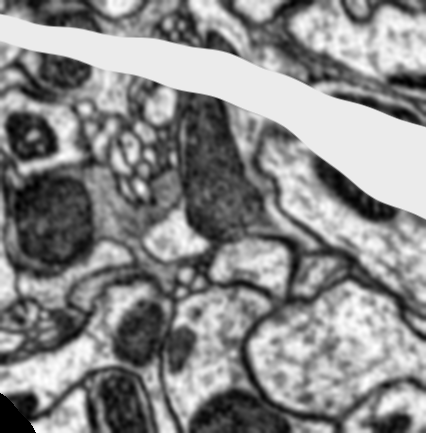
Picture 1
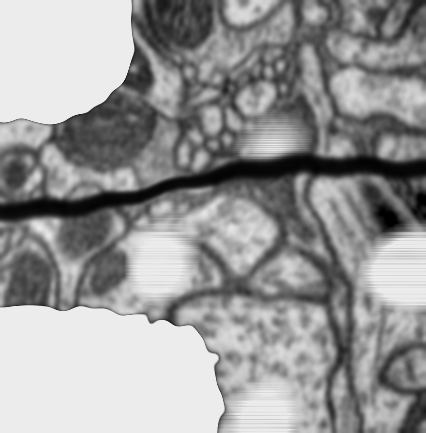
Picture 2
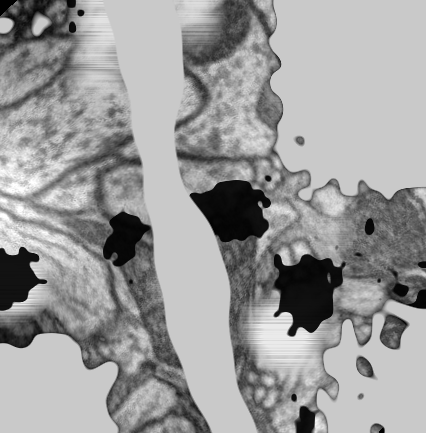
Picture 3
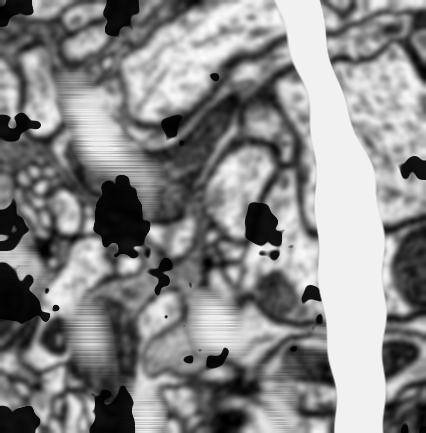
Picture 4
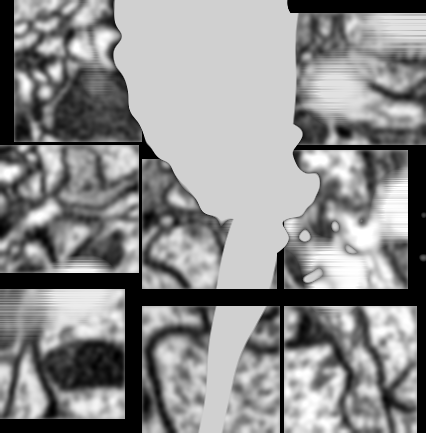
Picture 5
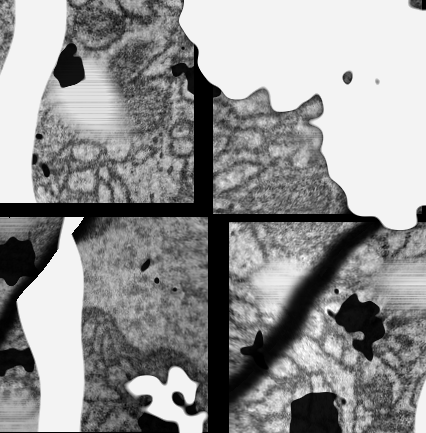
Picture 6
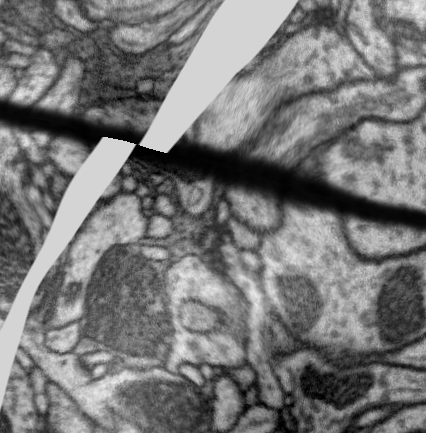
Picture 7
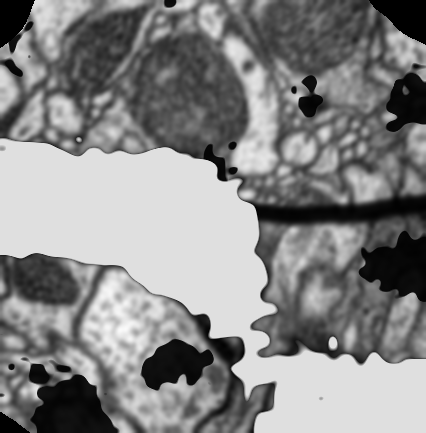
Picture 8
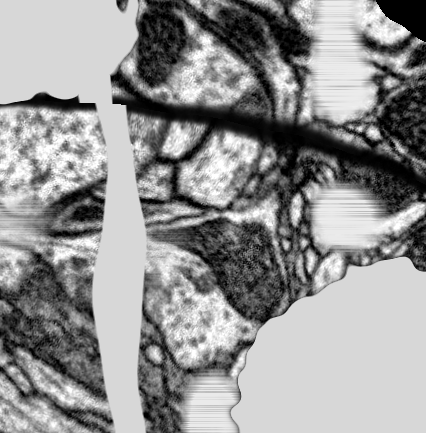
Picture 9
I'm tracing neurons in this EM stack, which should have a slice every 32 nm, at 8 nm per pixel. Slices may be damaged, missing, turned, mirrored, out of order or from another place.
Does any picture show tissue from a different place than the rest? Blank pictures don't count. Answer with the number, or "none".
6

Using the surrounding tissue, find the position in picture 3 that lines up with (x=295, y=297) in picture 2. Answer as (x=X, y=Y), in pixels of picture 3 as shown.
(x=42, y=188)

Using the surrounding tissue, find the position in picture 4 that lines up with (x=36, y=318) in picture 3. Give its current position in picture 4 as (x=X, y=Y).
(x=143, y=25)

